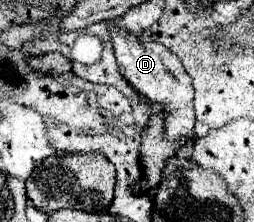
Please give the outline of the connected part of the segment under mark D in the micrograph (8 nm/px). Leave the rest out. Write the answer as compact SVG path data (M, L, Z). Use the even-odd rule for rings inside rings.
M114 23L114 27L110 27L110 37L112 37L116 61L120 65L120 73L124 75L124 79L140 95L144 95L146 99L152 99L152 103L158 103L166 111L168 139L186 137L192 141L196 137L194 135L194 107L192 107L194 89L192 89L192 79L184 71L180 59L160 43L154 43L154 41L142 43L122 23Z

